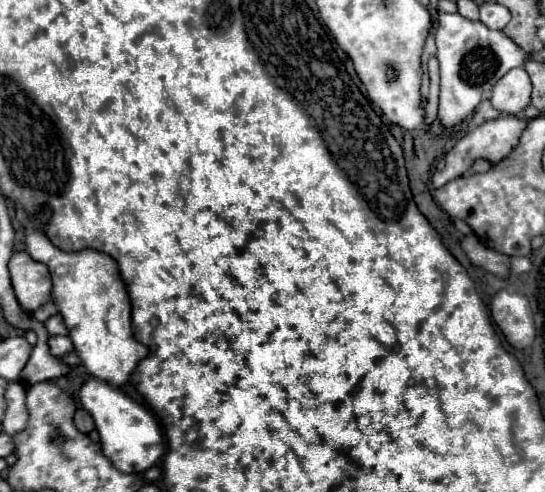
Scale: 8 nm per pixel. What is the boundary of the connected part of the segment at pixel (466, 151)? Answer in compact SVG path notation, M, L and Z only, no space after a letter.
M501 115L499 119L493 119L493 121L485 121L483 125L479 125L477 129L473 129L471 133L467 133L463 139L457 141L457 145L445 155L445 167L441 171L435 171L433 177L431 177L431 185L433 189L439 189L443 187L447 181L453 181L461 175L465 175L475 161L479 159L485 159L485 161L499 161L503 159L503 155L507 155L511 151L511 147L515 147L515 143L519 141L519 135L523 131L523 127L527 125L527 121L523 119L517 119L513 115Z

